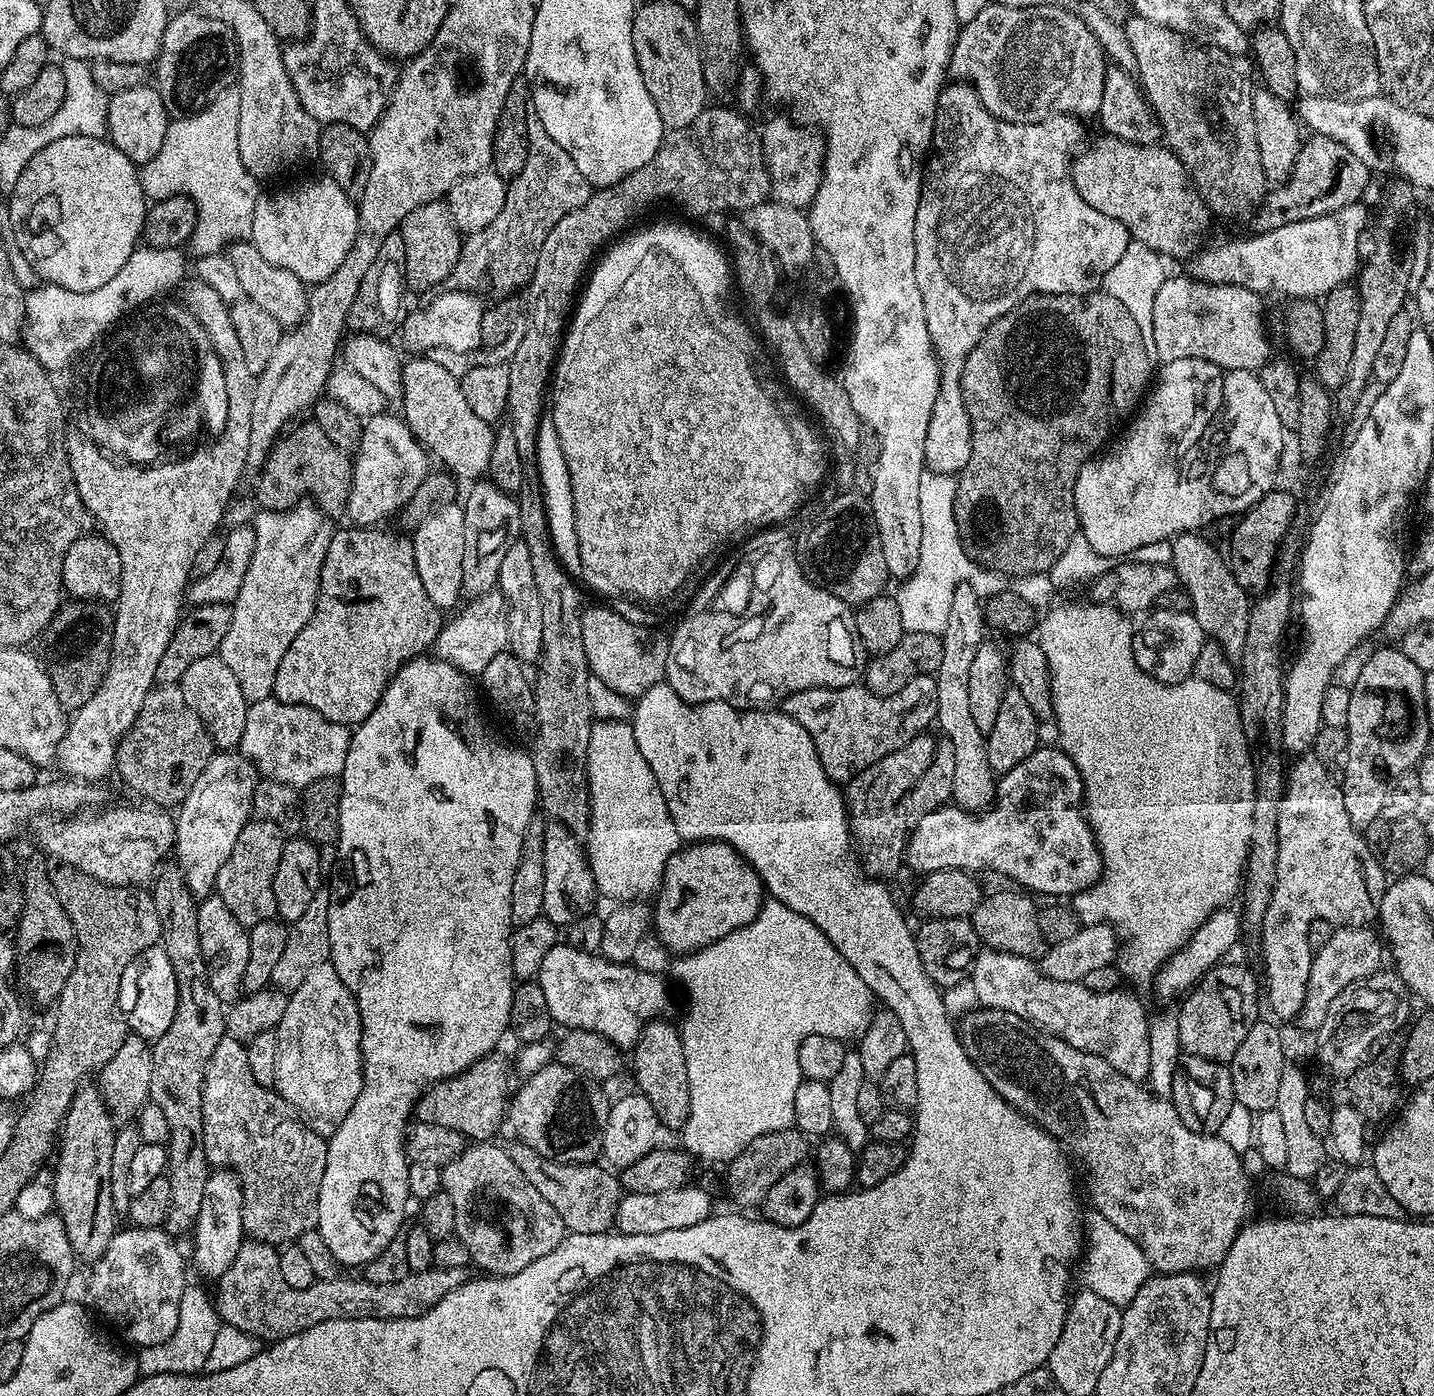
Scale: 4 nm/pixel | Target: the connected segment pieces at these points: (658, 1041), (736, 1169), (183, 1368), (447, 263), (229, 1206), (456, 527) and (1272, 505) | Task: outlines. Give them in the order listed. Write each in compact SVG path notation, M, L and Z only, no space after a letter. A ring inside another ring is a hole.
M661 1018L645 1023L644 1031L636 1040L636 1047L630 1052L630 1068L636 1071L639 1095L648 1099L658 1114L665 1129L683 1129L690 1114L690 1078L686 1078L686 1054L682 1050L680 1032L668 1021ZM632 1056L632 1060L631 1060Z
M795 1127L784 1128L782 1131L774 1131L766 1135L759 1135L758 1138L752 1139L735 1159L729 1161L727 1165L728 1172L724 1174L724 1188L726 1194L729 1194L738 1205L746 1207L743 1209L752 1210L748 1208L754 1206L756 1206L756 1208L761 1207L766 1200L770 1186L774 1186L775 1182L778 1182L779 1178L788 1174L790 1170L803 1165L807 1161L805 1160L807 1154L809 1157L809 1137L805 1136L803 1132L796 1130Z
M185 1285L182 1300L179 1303L178 1326L166 1342L141 1349L137 1353L140 1376L153 1376L158 1373L182 1373L197 1375L204 1369L207 1355L210 1354L215 1335L220 1329L219 1312L211 1299L198 1286Z
M443 199L431 200L406 214L406 218L401 222L398 231L402 234L402 246L406 246L406 258L404 259L404 283L407 291L428 292L431 288L439 289L454 270L460 258L460 245L462 243L462 233L456 227L454 218L450 214L447 203Z
M216 1170L209 1175L206 1182L206 1194L202 1194L202 1210L196 1219L194 1237L196 1236L196 1268L204 1276L218 1278L234 1262L238 1254L242 1241L245 1239L244 1219L242 1210L244 1209L244 1191L240 1185L240 1179L231 1170Z
M455 503L446 506L446 510L438 510L438 514L430 514L426 522L416 527L411 542L418 578L422 578L426 594L430 594L430 602L441 610L448 610L456 603L459 605L462 600L462 546L466 542L463 507Z
M1270 491L1235 521L1236 529L1233 530L1232 541L1228 544L1228 550L1226 549L1226 559L1234 578L1238 580L1238 585L1253 590L1260 587L1263 589L1269 583L1268 575L1271 574L1272 568L1274 572L1278 564L1280 545L1283 544L1285 536L1293 531L1295 499L1297 497L1290 492Z

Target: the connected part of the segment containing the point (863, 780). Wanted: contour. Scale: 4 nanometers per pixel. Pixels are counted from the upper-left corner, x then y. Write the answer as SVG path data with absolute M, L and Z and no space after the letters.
M932 734L910 738L910 742L902 746L902 750L886 754L886 758L874 762L874 766L862 770L855 778L847 781L846 803L850 832L862 853L862 863L869 877L888 882L891 881L891 876L899 874L900 867L905 867L910 820L908 824L904 808L906 809L908 795L912 793L922 774L926 774L926 766L934 762L936 742L937 737Z

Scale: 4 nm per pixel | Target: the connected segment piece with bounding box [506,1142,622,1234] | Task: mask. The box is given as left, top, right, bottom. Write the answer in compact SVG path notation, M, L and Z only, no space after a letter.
M512 1142L506 1148L508 1157L522 1170L526 1182L558 1210L558 1218L562 1218L565 1229L569 1233L598 1234L608 1232L616 1223L616 1211L620 1206L622 1189L620 1181L607 1167L599 1168L599 1163L591 1164L559 1164L547 1160L538 1150L519 1142Z

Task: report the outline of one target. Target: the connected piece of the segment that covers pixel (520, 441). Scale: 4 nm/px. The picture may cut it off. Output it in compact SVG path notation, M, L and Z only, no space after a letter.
M705 107L704 112L690 122L690 126L671 129L646 166L634 170L608 188L596 188L585 205L570 210L570 214L566 214L566 218L562 218L562 222L558 222L558 226L546 234L546 242L542 242L542 250L538 250L538 266L526 289L528 304L526 300L524 337L518 350L514 350L514 358L507 363L510 394L506 424L514 430L519 460L522 461L522 490L515 493L520 519L519 539L524 540L530 549L534 583L538 585L538 599L542 602L540 669L536 676L534 672L536 741L530 747L530 755L536 775L539 807L555 823L565 824L579 837L587 833L590 818L588 747L594 723L588 693L590 673L586 650L582 646L582 603L580 592L576 589L577 581L562 566L550 538L546 498L538 470L538 426L540 416L546 410L550 377L566 332L564 312L573 311L582 281L590 265L597 259L596 251L600 247L603 249L609 242L615 241L628 220L634 219L639 212L646 211L659 200L669 200L696 216L708 216L711 212L732 211L732 214L740 214L745 208L753 208L769 199L772 187L757 129L752 129L735 107L712 107Z

